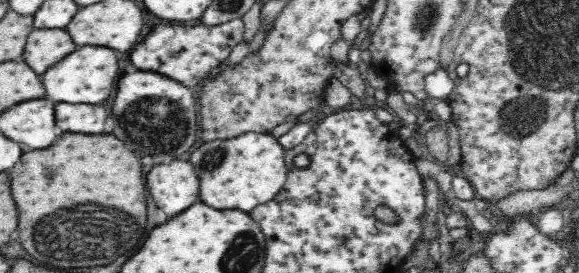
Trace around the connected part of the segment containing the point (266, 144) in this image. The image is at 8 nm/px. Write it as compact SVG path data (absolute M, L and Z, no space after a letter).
M244 132L232 140L208 142L191 153L189 162L200 178L200 198L212 208L238 208L250 212L282 191L288 172L286 149L273 135Z

